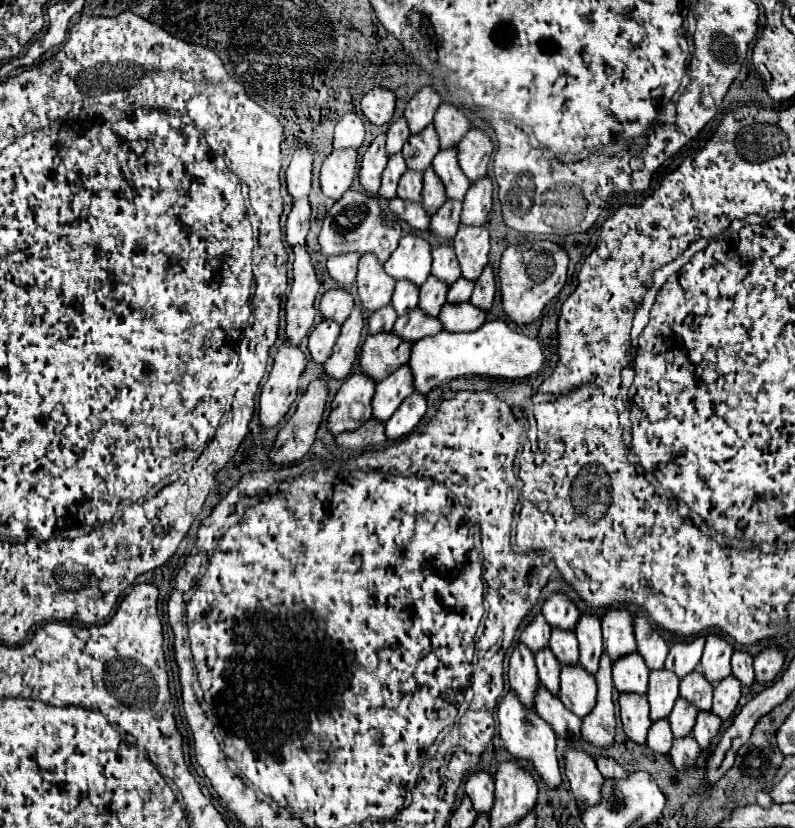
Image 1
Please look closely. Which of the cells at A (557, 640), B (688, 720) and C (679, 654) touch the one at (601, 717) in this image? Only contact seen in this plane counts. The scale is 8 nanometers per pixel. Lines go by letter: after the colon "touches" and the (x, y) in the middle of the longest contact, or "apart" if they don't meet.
A: apart
B: apart
C: apart

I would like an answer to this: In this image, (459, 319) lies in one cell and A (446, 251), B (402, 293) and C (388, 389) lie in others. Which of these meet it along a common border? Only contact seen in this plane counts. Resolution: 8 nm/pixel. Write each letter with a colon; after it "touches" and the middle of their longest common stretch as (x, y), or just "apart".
A: apart
B: apart
C: apart

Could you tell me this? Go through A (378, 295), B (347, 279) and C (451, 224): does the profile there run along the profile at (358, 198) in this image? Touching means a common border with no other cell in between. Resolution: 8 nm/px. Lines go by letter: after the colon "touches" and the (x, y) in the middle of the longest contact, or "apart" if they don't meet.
A: touches (375, 254)
B: touches (343, 253)
C: apart

